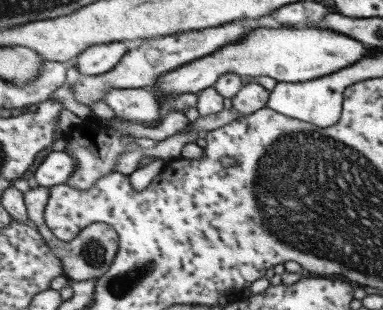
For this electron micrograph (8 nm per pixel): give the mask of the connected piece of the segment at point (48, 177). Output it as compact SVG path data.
M66 150L51 151L36 169L34 177L39 185L54 187L68 184L72 173L78 169L78 162Z

